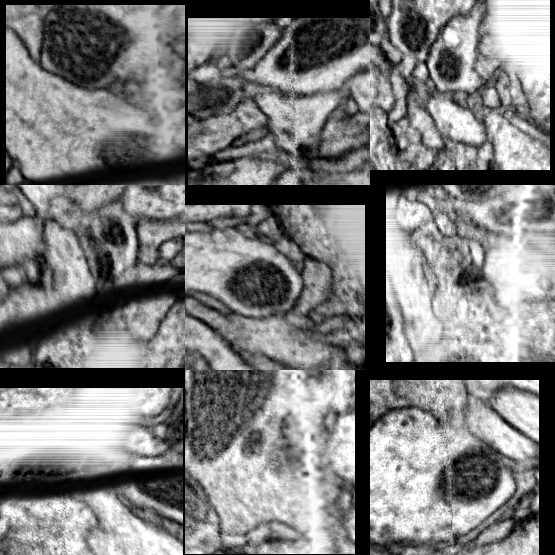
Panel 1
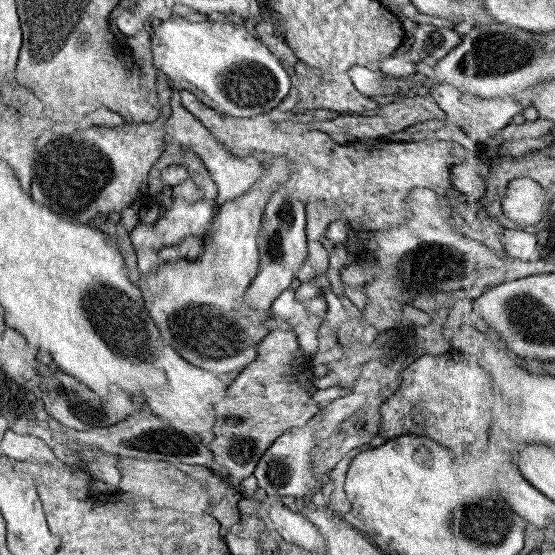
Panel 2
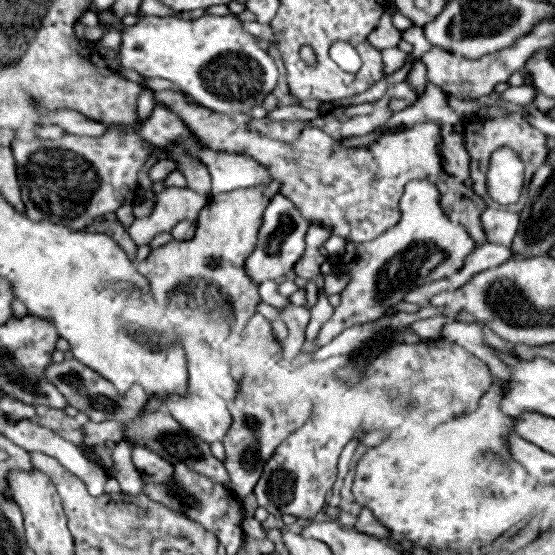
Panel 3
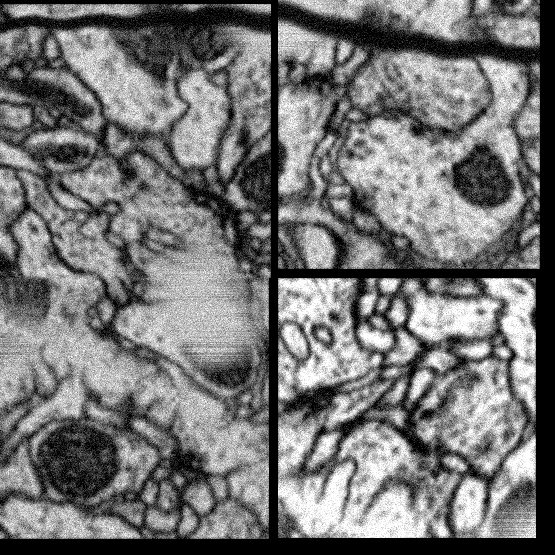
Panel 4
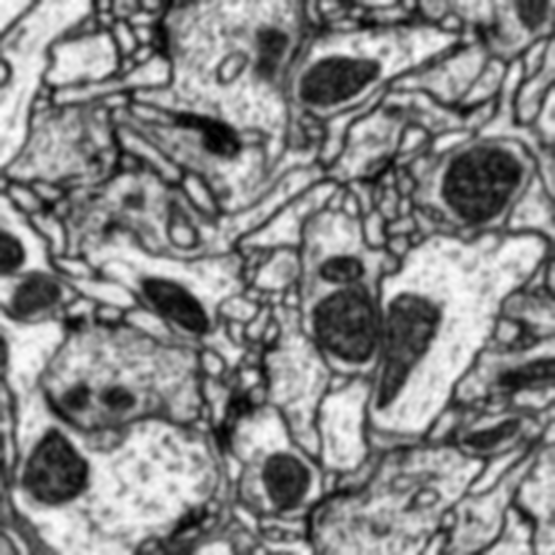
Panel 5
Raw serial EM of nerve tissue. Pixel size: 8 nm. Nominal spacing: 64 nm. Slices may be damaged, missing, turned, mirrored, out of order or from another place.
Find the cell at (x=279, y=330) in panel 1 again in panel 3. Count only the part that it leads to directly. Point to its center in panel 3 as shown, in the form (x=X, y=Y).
(x=357, y=193)

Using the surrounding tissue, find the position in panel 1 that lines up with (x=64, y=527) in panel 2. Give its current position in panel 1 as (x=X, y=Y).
(x=444, y=313)

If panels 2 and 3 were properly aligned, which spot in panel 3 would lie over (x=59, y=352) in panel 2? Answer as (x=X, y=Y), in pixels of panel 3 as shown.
(x=77, y=343)

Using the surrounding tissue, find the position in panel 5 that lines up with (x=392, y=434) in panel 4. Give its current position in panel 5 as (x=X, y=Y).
(x=125, y=169)

